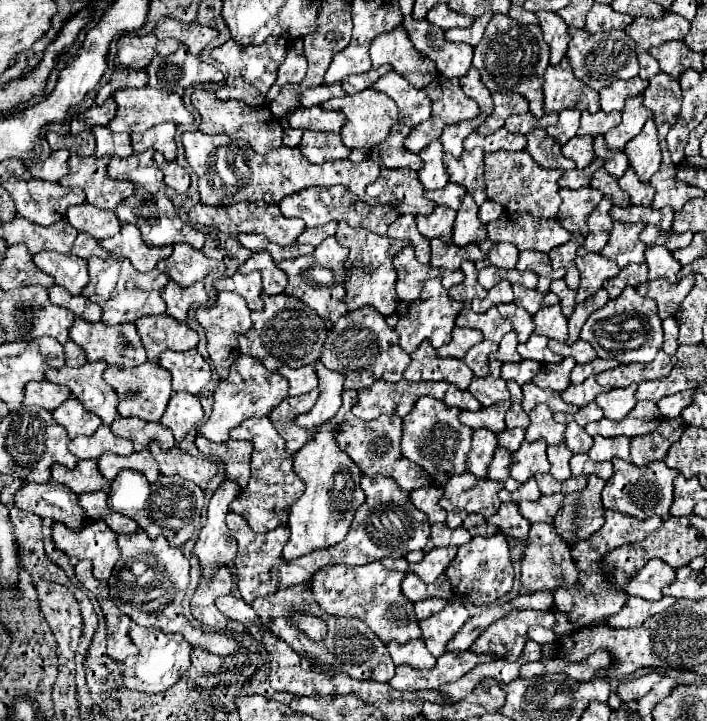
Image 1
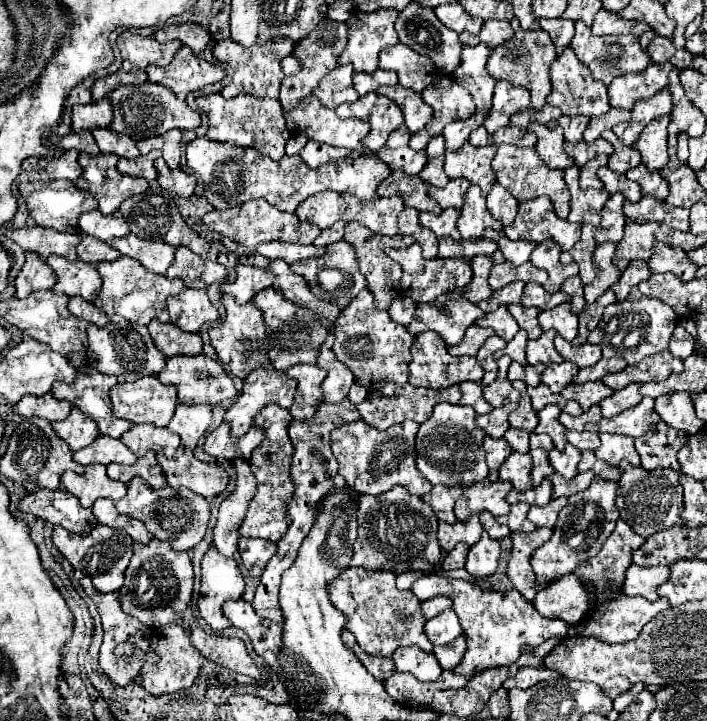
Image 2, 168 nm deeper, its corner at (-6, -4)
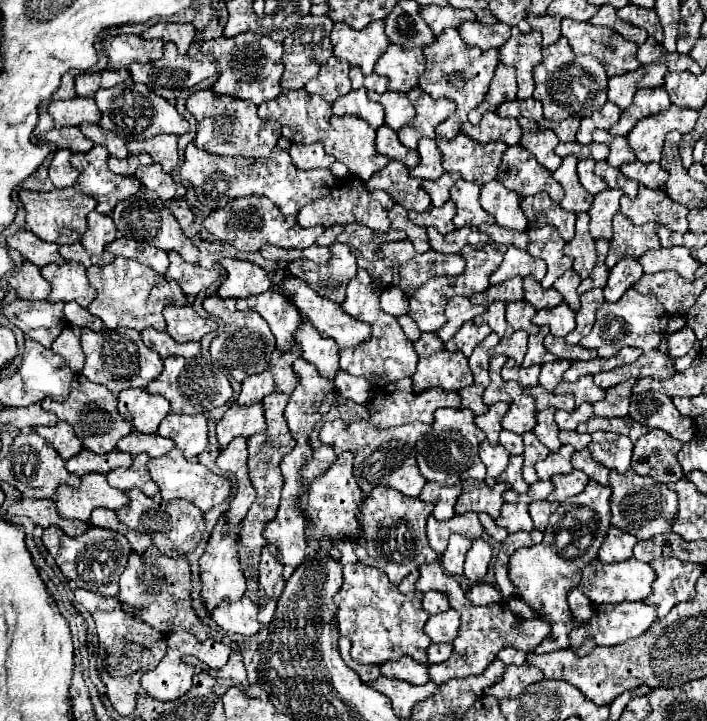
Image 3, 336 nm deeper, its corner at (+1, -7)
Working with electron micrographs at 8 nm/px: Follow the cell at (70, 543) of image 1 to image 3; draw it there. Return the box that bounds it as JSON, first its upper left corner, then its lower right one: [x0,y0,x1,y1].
[56,526,130,596]

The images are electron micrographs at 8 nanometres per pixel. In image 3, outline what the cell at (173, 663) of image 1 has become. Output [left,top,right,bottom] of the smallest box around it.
[142,650,194,700]

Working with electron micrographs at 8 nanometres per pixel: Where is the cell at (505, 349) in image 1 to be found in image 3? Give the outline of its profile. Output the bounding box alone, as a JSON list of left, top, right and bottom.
[492,330,528,364]

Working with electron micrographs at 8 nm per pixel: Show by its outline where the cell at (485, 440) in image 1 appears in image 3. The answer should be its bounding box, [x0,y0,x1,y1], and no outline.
[480,440,510,486]

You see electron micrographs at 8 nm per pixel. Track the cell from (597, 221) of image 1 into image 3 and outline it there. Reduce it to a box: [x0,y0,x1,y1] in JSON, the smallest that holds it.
[588,188,622,240]

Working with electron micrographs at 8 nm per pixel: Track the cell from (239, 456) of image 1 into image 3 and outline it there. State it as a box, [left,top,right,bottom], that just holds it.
[216,404,266,450]

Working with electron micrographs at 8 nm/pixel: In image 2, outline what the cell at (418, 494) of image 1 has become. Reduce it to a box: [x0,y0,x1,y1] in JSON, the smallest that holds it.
[421,485,463,523]

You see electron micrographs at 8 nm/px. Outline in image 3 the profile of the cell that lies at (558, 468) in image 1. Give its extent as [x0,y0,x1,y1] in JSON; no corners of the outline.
[536,446,574,480]

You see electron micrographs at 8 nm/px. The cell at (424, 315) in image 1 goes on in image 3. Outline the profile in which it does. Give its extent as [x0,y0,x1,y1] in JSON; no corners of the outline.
[436,296,480,342]

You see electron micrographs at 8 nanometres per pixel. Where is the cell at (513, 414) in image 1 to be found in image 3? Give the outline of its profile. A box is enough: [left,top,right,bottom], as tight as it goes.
[502,382,536,434]

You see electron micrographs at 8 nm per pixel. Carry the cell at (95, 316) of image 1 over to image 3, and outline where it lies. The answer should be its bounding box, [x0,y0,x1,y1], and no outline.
[64,302,102,332]

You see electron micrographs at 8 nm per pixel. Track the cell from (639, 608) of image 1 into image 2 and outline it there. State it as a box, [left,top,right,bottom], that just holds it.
[567,597,659,643]

